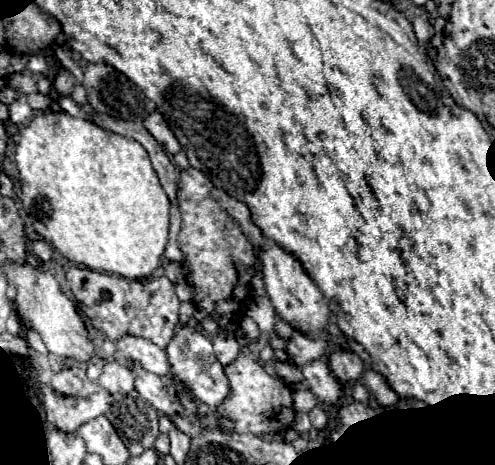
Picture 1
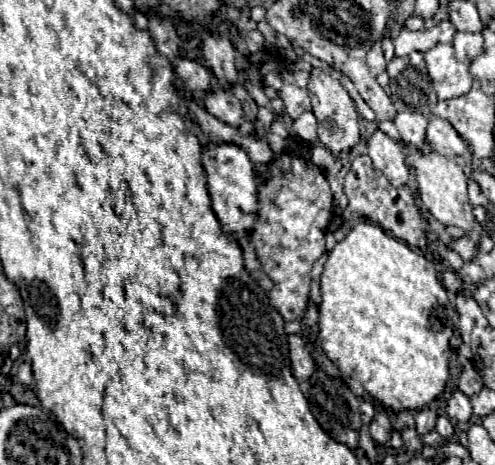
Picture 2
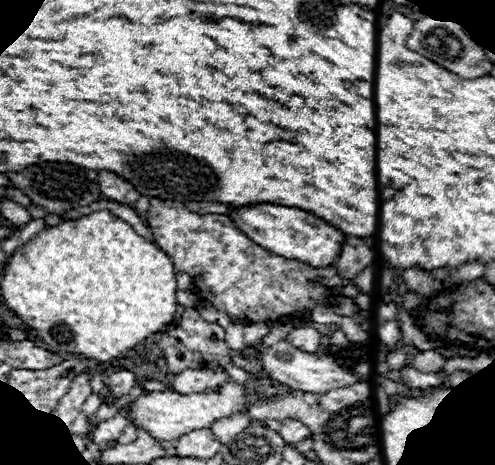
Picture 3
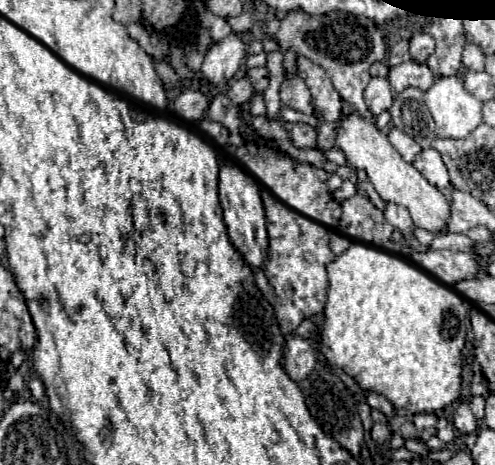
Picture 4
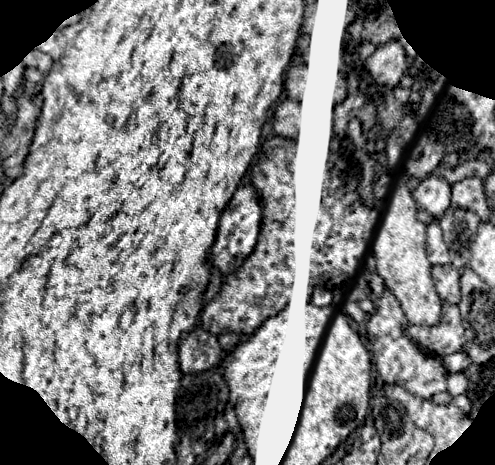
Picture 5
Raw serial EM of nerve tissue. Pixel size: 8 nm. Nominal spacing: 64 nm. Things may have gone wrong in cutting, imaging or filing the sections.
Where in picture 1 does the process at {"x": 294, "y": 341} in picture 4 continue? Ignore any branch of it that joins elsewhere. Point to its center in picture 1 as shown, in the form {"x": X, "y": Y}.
{"x": 154, "y": 122}

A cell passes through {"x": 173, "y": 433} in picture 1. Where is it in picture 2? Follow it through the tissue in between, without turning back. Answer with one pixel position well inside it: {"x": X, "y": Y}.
{"x": 376, "y": 64}

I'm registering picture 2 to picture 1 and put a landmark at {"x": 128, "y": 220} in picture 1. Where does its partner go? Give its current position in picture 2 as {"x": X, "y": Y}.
{"x": 360, "y": 280}

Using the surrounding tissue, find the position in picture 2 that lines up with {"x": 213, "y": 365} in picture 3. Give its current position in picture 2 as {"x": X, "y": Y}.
{"x": 374, "y": 169}

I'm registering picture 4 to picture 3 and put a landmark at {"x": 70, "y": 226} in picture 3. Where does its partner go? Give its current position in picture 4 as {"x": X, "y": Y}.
{"x": 362, "y": 376}

